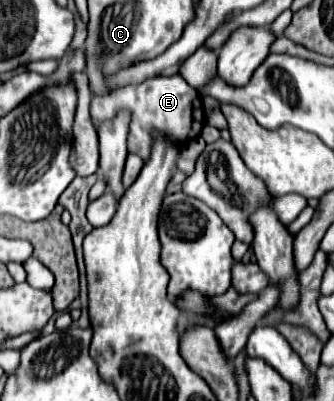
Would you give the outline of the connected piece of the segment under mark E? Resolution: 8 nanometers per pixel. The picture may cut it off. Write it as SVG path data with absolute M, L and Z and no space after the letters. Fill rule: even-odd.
M181 75L171 77L153 77L139 85L127 85L121 89L115 89L107 97L93 97L91 101L91 117L93 123L99 125L103 119L115 117L115 111L119 109L131 109L131 131L129 131L129 153L141 155L145 161L151 151L151 127L163 127L163 131L171 131L175 139L183 139L187 143L189 139L197 137L205 125L205 111L203 111L203 99L199 91L195 91Z

